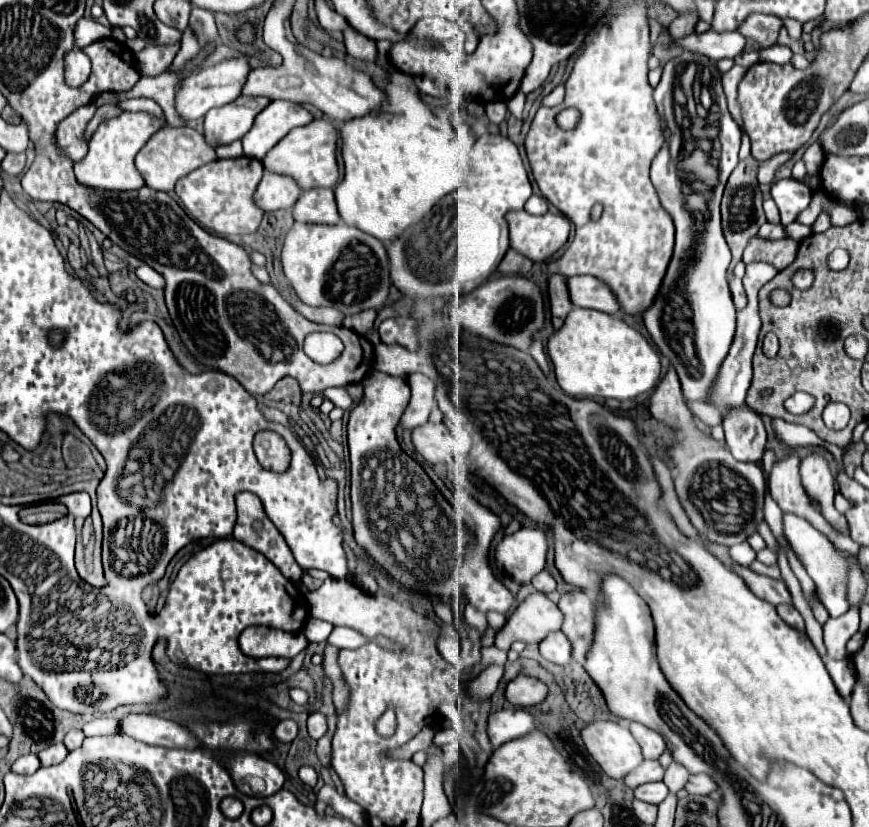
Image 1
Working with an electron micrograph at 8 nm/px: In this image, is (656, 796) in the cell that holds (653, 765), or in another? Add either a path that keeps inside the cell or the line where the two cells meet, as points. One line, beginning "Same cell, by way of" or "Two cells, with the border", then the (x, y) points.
Two cells, with the border (634, 789), (637, 788), (637, 786), (641, 786), (641, 784), (663, 781)

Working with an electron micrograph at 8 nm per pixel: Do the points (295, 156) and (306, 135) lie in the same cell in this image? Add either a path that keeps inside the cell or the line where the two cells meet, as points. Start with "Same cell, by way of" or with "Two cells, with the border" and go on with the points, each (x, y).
Same cell, by way of (295, 146)

